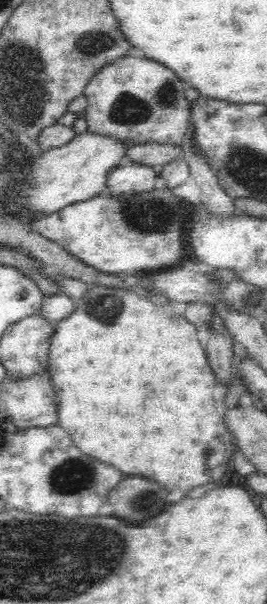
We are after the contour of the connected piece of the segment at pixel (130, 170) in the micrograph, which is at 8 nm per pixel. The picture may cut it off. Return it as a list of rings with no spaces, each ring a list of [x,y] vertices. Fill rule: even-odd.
[[[124,161],[111,170],[106,189],[119,195],[153,190],[160,181],[162,168],[163,165],[157,168],[137,161]]]

